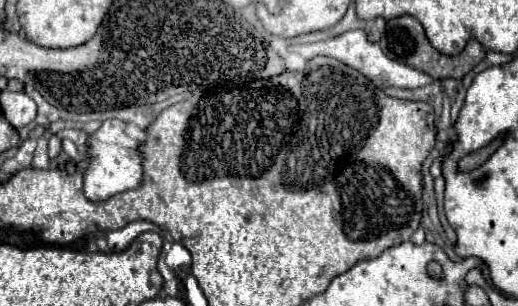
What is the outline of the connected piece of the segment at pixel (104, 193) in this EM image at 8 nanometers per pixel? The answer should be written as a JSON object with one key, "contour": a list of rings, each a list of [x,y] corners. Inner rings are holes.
{"contour":[[[111,119],[111,121],[105,121],[101,125],[99,131],[95,131],[91,137],[89,137],[89,149],[87,149],[87,155],[91,157],[91,163],[89,163],[89,169],[85,173],[85,195],[91,199],[91,201],[103,201],[103,199],[109,199],[117,193],[123,193],[123,191],[129,191],[129,189],[135,189],[141,179],[143,179],[143,171],[141,171],[141,155],[137,151],[139,143],[129,139],[125,133],[125,123],[119,121],[119,119]]]}

